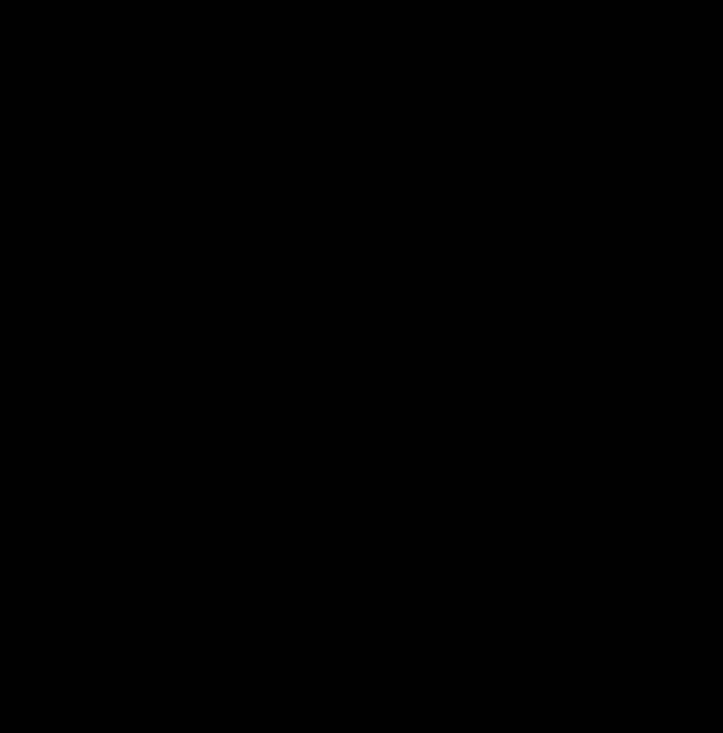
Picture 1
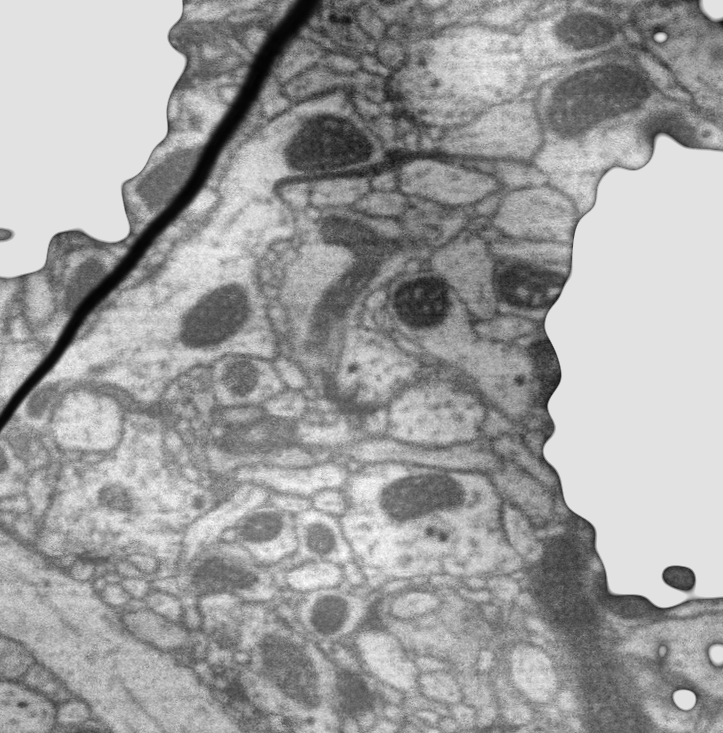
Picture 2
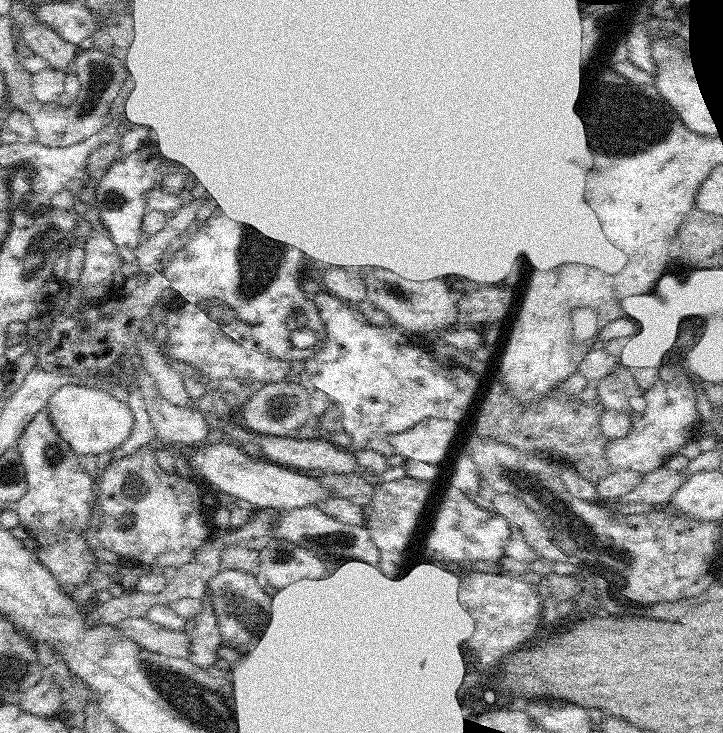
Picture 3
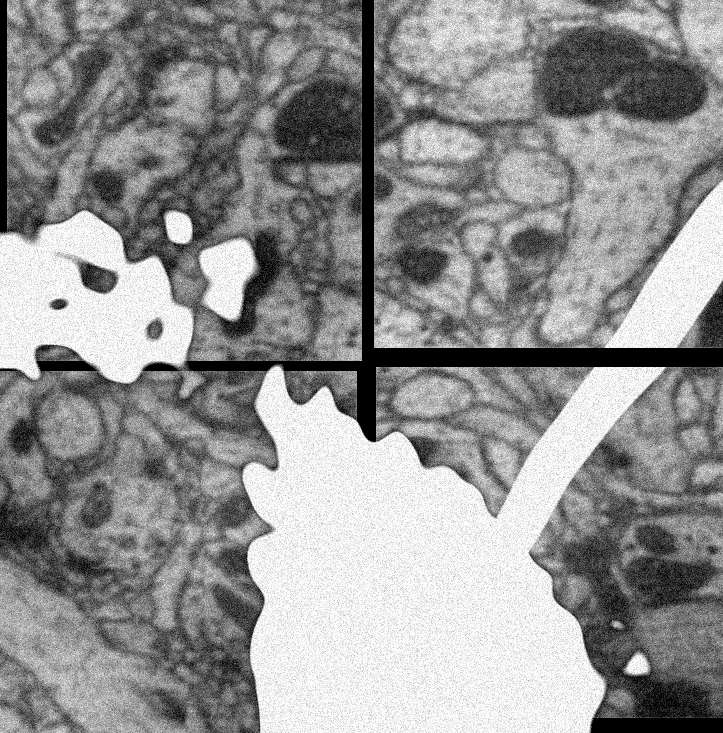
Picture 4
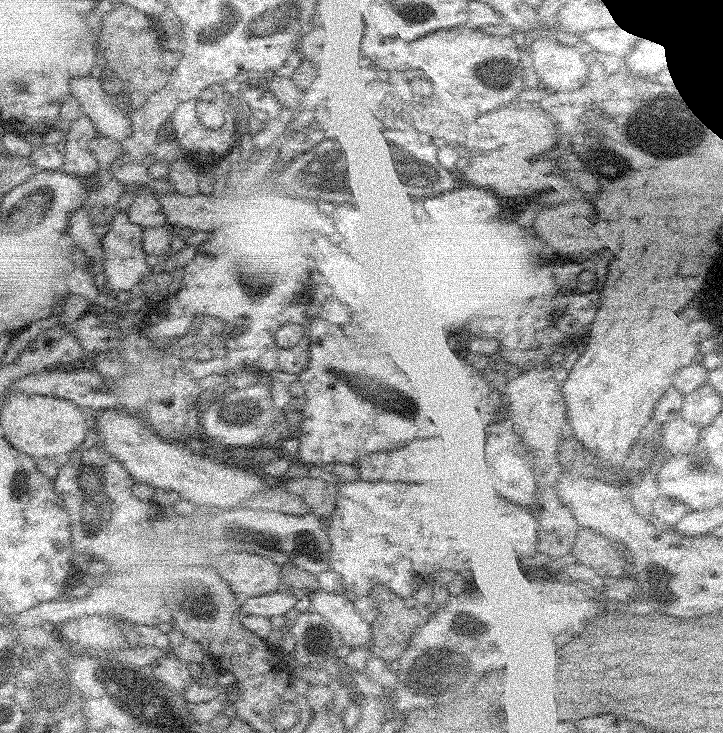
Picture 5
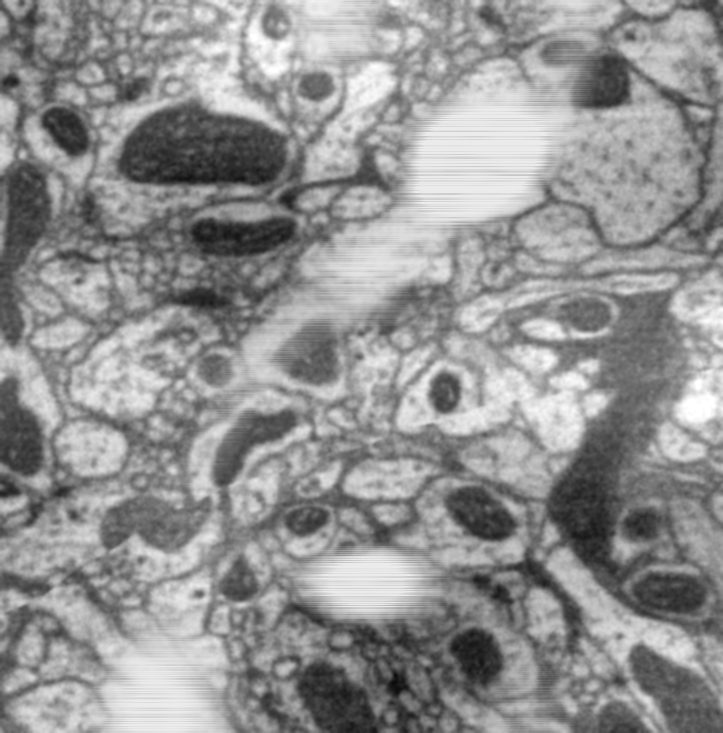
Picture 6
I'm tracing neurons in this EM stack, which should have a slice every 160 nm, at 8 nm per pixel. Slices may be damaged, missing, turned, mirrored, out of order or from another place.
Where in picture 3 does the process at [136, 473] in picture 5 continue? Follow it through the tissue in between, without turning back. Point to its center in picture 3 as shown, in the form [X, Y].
[236, 476]

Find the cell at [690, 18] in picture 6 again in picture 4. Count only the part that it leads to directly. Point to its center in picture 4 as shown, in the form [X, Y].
[711, 28]

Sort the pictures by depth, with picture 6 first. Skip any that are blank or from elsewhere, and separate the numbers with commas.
6, 2, 4, 3, 5

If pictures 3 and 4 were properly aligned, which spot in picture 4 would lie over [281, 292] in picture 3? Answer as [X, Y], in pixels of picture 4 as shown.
[289, 274]

